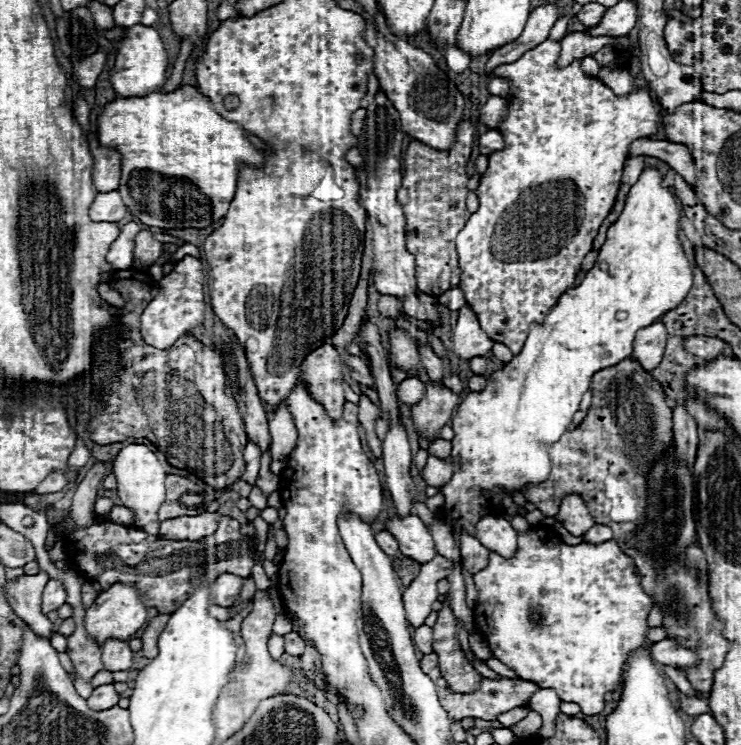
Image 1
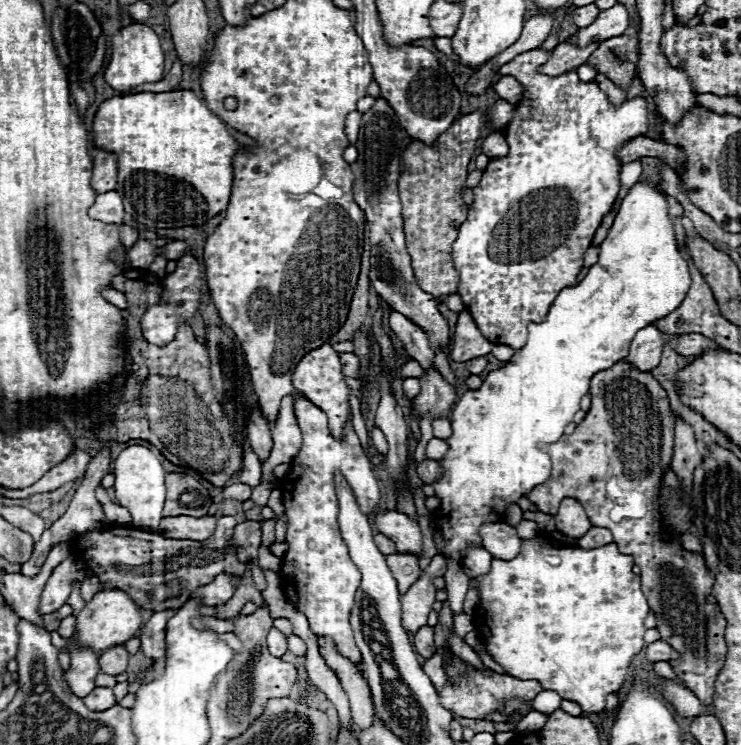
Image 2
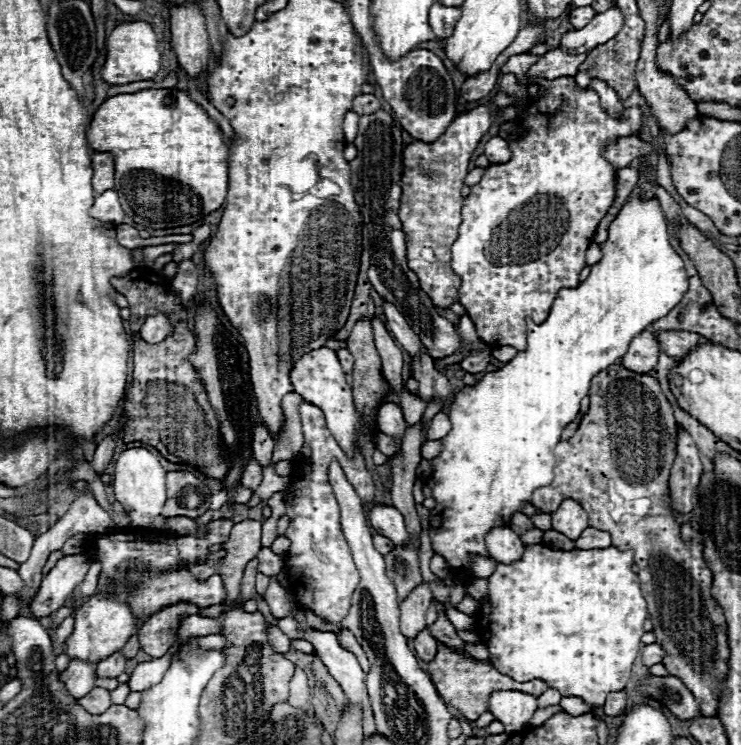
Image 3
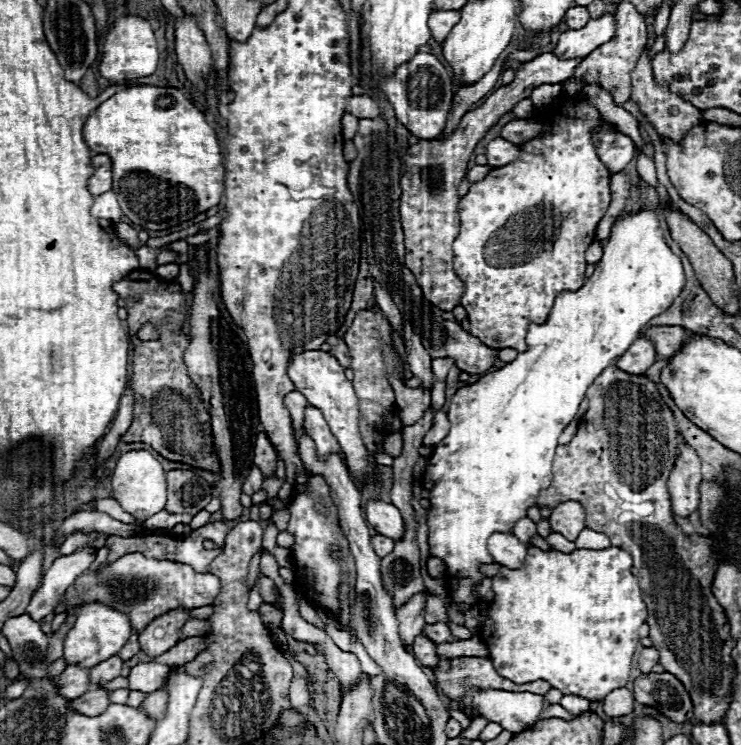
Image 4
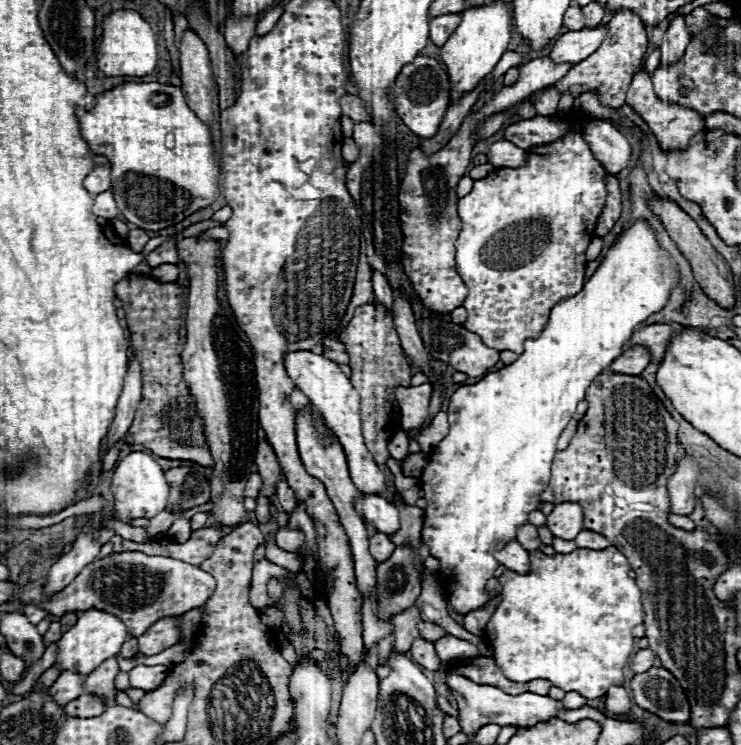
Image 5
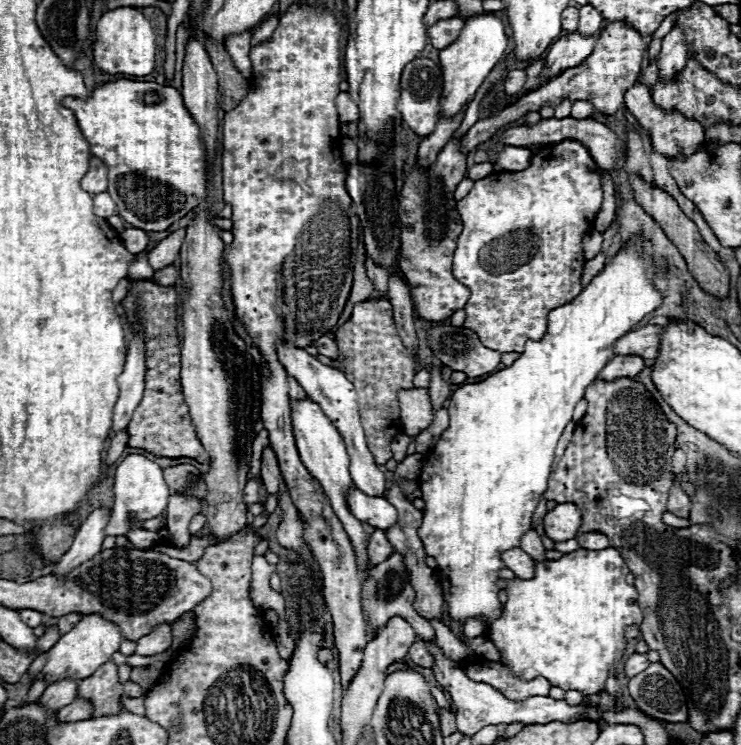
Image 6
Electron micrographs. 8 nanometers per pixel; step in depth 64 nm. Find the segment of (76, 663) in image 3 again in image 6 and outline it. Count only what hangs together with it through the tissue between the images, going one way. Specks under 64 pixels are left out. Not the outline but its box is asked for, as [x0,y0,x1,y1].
[40,678,78,710]

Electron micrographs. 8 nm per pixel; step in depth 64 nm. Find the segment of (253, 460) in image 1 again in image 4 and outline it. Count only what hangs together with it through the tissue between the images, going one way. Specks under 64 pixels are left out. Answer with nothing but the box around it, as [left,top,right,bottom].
[242,466,264,496]

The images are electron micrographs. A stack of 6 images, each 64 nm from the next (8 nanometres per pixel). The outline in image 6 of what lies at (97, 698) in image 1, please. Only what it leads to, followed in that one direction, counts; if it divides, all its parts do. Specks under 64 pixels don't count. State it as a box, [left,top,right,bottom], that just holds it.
[58,698,94,722]

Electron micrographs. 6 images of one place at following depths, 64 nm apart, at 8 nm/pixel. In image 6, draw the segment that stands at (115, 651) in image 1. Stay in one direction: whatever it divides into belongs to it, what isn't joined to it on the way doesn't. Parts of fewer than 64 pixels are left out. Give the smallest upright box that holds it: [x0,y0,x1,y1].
[78,660,124,718]

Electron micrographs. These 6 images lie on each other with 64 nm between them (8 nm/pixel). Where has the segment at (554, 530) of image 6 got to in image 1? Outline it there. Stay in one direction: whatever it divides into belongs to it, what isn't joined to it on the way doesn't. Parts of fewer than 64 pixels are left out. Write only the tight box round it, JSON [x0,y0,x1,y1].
[556,494,596,536]

